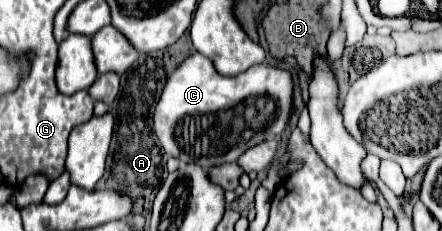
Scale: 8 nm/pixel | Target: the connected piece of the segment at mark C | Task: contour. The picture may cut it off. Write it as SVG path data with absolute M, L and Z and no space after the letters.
M196 52L188 56L174 74L168 76L162 96L154 112L154 132L160 146L186 164L198 164L202 168L214 168L218 164L238 162L238 158L252 146L276 138L290 124L294 112L294 76L290 70L272 64L254 64L238 76L222 76L216 72L210 58Z

